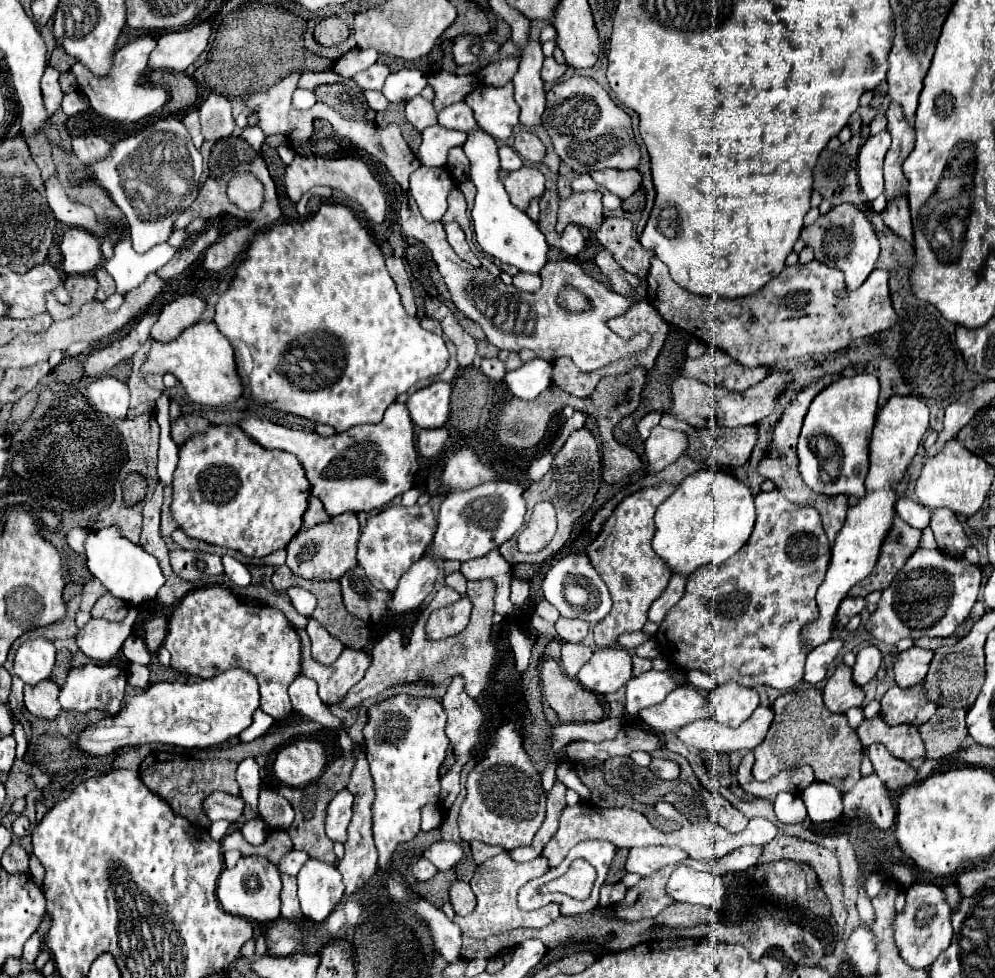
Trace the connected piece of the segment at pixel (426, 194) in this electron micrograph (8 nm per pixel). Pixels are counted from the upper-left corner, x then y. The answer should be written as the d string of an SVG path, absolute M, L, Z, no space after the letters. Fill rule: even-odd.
M420 166L410 174L410 194L414 196L420 214L428 222L440 222L448 208L448 194L454 188L454 182L444 166L428 168Z

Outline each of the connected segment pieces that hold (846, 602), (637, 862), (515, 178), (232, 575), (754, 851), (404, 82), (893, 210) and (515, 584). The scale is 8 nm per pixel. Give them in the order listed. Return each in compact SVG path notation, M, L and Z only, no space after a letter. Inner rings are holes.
M844 598L844 600L840 602L838 612L836 612L836 620L838 620L842 626L846 626L848 620L850 620L852 616L860 614L860 610L862 610L864 606L866 606L866 600L864 600L864 598Z
M644 846L630 848L626 858L626 872L634 872L638 876L650 876L668 864L680 864L686 858L686 852L680 848L668 846Z
M522 166L520 170L500 170L500 180L510 196L510 202L520 210L526 210L532 198L544 194L544 174L536 168Z
M224 556L222 562L224 562L224 574L232 582L236 582L238 586L248 586L250 584L250 572L248 572L248 568L242 562L238 562L232 556Z
M746 845L720 860L712 860L712 864L716 866L716 872L720 872L720 874L740 874L740 872L748 872L748 870L756 868L760 854L762 854L760 846Z
M402 69L391 73L382 88L382 93L390 102L408 102L426 86L426 76L416 69Z
M894 196L894 200L888 198L882 218L884 218L884 224L892 228L898 236L902 236L906 242L912 242L912 222L910 222L906 196Z
M512 580L512 602L516 604L516 606L522 606L526 600L528 600L528 594L530 594L530 590L528 590L530 586L528 586L528 582L526 580Z

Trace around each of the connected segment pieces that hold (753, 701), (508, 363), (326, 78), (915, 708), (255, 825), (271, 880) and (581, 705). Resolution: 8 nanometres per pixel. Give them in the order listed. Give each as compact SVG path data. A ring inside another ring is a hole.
M738 684L716 686L707 697L714 712L713 718L724 726L738 728L758 708L760 698L754 688L742 688Z
M500 350L498 358L500 358L502 362L504 362L506 370L514 370L516 366L520 366L520 364L522 364L522 360L518 358L518 354L516 354L516 352L508 352L508 350Z
M332 70L330 72L304 72L302 78L300 78L300 88L308 88L308 90L314 90L316 86L320 84L332 84L332 82L344 82L342 76L334 74Z
M916 684L914 688L892 686L882 696L880 704L882 704L882 710L880 710L882 720L890 726L900 726L900 724L922 726L936 712L936 704L924 698L922 684Z
M248 820L248 822L244 822L240 832L244 834L244 838L250 844L262 844L262 842L266 842L266 836L270 836L272 828L264 820Z
M242 856L234 868L222 872L216 894L226 912L256 922L272 922L280 916L280 888L280 872L270 860L262 856Z
M548 658L540 664L540 680L546 702L562 722L602 720L604 708L596 694L586 690L578 680L568 678L556 660Z

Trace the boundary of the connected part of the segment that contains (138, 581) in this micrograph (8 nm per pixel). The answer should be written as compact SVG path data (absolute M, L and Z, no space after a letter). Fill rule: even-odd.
M114 526L88 532L84 542L84 554L86 566L92 572L92 576L96 576L108 588L108 592L132 606L154 600L156 592L164 584L164 574L158 566L158 560L150 556L146 550L142 550L138 544L132 544L130 540L120 536L120 532Z

